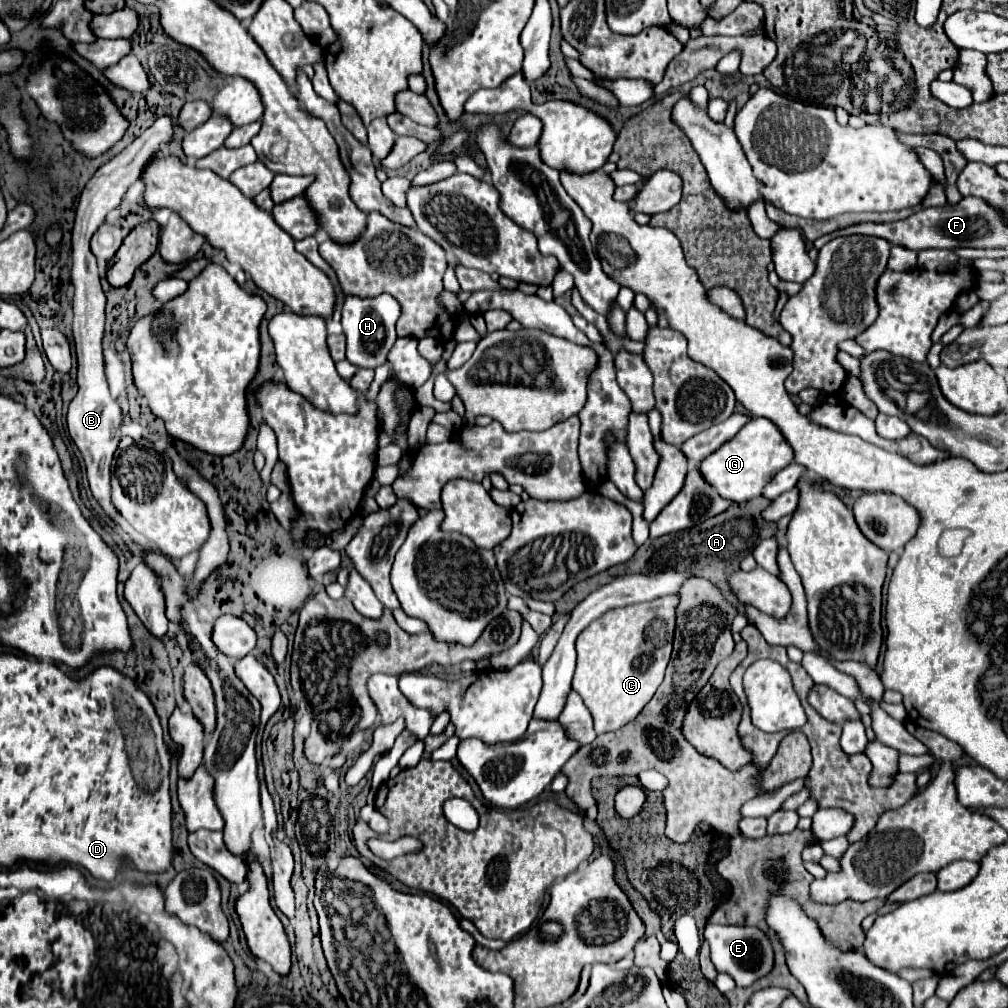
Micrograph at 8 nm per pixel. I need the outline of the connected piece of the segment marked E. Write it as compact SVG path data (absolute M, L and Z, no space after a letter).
M706 923L704 939L710 945L710 957L718 971L726 971L734 977L736 985L748 987L756 979L764 977L774 965L774 953L768 937L756 927L736 927L736 925L718 925Z

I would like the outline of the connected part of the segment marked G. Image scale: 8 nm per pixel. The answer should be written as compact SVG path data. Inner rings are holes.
M758 417L748 421L728 443L724 443L718 451L708 455L700 465L698 471L704 475L704 481L710 483L718 491L722 499L728 499L732 503L744 503L748 499L760 497L764 485L776 471L784 469L792 463L792 449L782 437L782 433L772 425L772 421Z

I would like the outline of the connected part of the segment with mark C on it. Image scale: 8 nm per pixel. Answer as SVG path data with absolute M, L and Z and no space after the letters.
M652 601L634 603L628 607L620 607L620 609L612 609L604 613L600 619L592 621L578 635L578 641L576 641L578 661L576 661L576 673L572 679L572 689L582 697L584 705L592 713L594 731L598 735L616 731L624 727L626 723L630 723L632 719L636 719L636 715L652 699L654 691L664 679L664 671L672 653L674 623L672 619L656 619L656 615L660 615L660 603L652 603Z

